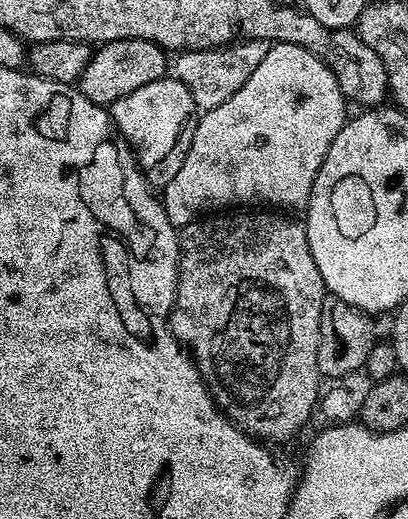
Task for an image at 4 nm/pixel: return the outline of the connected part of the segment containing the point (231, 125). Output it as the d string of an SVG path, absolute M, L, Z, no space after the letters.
M273 44L264 61L256 65L252 77L248 77L248 81L244 81L228 101L211 111L201 112L188 157L184 157L180 173L172 177L160 195L172 226L181 229L203 213L238 209L241 203L265 205L270 209L305 208L310 201L316 173L320 173L320 165L324 165L324 157L328 157L336 133L340 133L347 121L346 107L348 100L323 59L300 45Z

